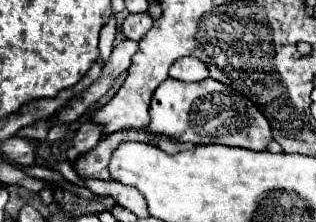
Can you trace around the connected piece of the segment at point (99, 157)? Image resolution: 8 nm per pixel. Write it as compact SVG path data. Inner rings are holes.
M124 129L124 131L112 133L106 139L102 139L92 151L78 157L78 161L74 161L74 171L78 173L80 179L112 181L112 175L108 171L108 161L112 157L112 153L118 149L118 145L128 143L128 141L140 141L140 143L154 145L154 137L158 137L158 133L154 133L150 129L138 129L138 131Z

